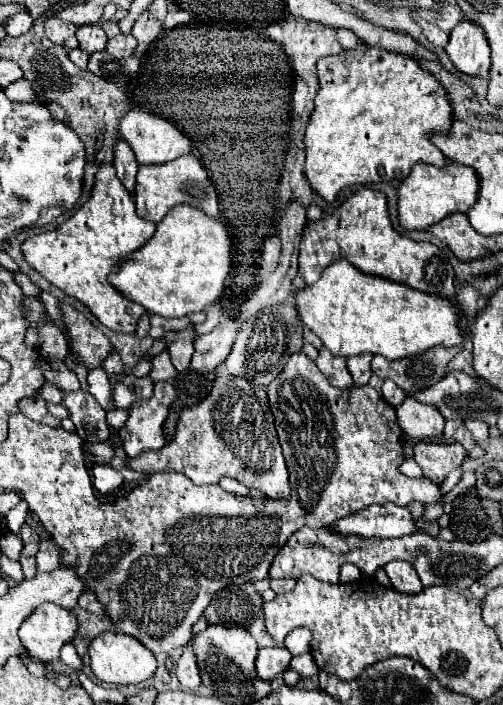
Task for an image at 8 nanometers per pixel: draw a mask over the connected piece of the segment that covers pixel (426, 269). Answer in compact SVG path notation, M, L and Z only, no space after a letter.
M358 190L336 212L306 224L300 242L300 272L306 284L316 282L318 272L338 258L350 260L364 274L400 282L432 296L454 298L456 294L454 268L446 252L432 242L414 242L398 234L390 224L386 196L378 190Z

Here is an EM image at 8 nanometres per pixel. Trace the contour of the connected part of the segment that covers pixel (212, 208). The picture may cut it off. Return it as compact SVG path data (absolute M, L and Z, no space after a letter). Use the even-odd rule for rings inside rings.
M188 154L184 158L176 158L164 166L140 166L140 174L136 176L136 212L144 220L160 222L166 212L178 204L190 204L194 208L200 208L212 218L218 218L218 196L212 188L212 182L208 180L206 170L200 166L200 162Z

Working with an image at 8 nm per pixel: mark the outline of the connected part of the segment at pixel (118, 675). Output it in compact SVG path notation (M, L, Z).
M104 632L98 638L94 638L88 644L88 656L90 656L90 668L92 668L94 676L100 682L118 684L118 686L146 682L154 676L154 672L158 668L158 662L152 652L144 650L144 646L140 646L140 642L136 642L136 638L132 638L128 634L120 634L120 632Z

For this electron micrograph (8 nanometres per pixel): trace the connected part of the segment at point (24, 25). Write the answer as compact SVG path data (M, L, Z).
M16 14L12 20L8 20L6 24L6 34L10 36L20 36L24 34L26 30L30 30L32 26L32 16L30 14Z

